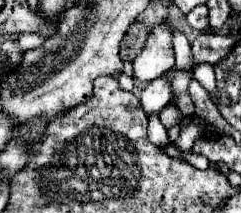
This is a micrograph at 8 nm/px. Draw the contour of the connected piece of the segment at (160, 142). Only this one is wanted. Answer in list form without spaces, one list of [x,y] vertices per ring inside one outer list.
[[[148,115],[148,123],[148,139],[158,147],[166,147],[170,141],[166,139],[166,127],[160,123],[160,115]]]

